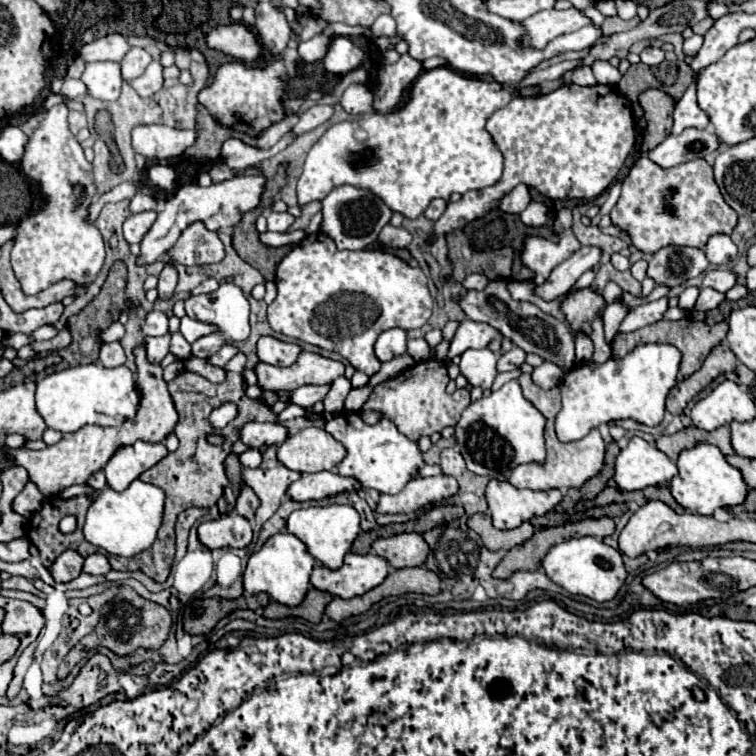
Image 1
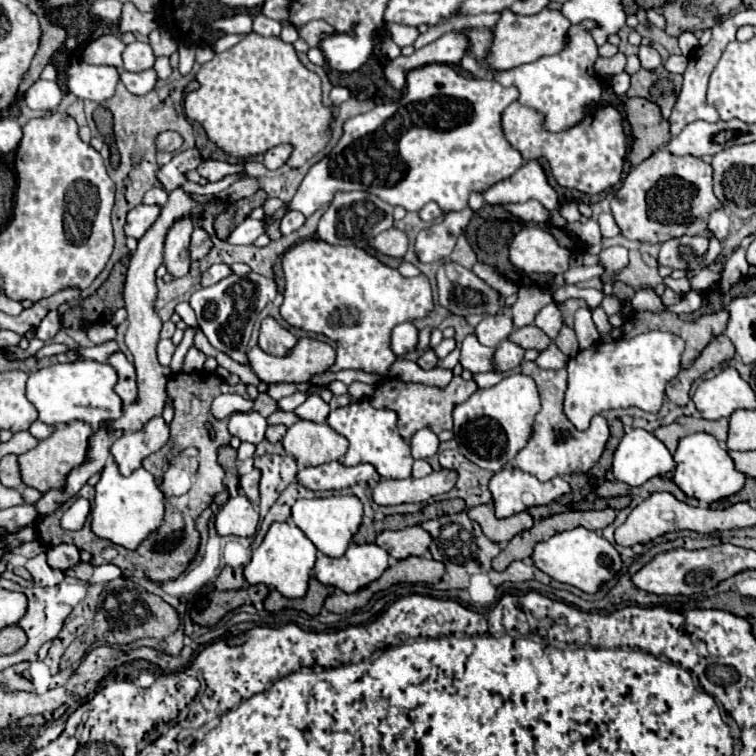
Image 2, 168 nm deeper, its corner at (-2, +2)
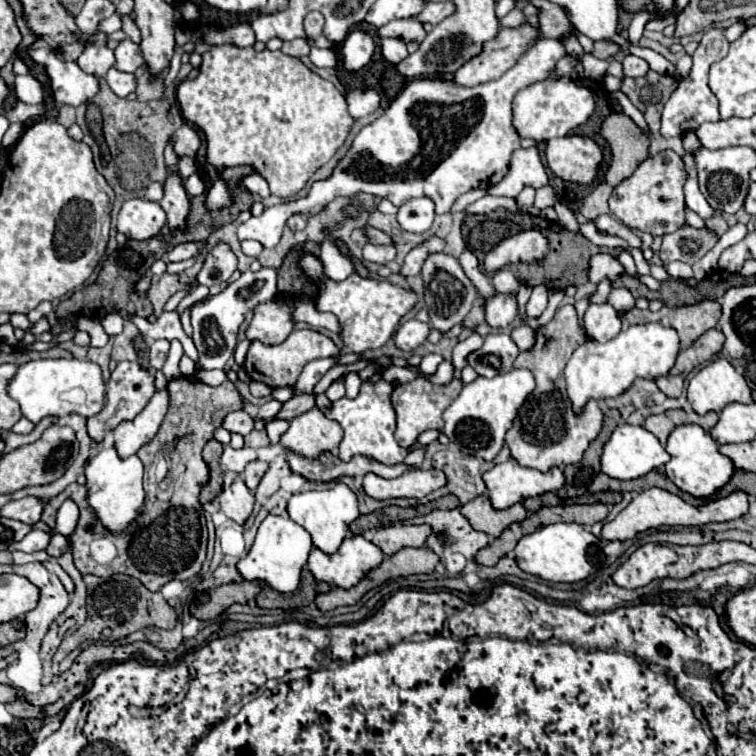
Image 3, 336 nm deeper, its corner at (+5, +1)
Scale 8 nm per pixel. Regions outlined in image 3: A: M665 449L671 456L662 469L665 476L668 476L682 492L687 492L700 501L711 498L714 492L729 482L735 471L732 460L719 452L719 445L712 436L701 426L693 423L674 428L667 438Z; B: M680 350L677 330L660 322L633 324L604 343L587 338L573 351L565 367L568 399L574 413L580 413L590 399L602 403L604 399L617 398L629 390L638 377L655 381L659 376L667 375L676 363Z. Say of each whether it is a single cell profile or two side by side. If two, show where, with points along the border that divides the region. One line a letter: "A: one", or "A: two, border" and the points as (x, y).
A: one
B: one

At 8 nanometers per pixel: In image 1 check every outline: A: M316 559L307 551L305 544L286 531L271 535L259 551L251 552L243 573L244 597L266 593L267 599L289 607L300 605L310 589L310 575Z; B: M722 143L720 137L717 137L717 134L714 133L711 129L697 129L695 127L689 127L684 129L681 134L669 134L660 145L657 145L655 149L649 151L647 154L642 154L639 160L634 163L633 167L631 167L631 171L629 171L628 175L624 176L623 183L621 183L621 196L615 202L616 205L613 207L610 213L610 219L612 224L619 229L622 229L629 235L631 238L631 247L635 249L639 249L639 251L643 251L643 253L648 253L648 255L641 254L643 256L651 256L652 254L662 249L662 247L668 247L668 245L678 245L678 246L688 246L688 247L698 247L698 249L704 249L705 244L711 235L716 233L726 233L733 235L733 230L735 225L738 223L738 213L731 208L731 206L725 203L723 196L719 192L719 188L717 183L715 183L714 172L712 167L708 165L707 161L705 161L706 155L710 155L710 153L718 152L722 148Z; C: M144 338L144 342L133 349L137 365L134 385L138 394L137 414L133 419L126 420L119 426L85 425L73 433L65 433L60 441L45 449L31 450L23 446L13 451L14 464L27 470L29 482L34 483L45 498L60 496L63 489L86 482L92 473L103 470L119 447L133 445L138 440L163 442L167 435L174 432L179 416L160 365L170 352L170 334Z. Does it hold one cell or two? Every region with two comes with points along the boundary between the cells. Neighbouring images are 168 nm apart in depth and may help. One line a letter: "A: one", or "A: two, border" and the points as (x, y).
A: one
B: two, border (645, 155), (664, 167), (674, 166), (695, 158), (703, 158)
C: two, border (144, 341), (146, 358), (152, 363), (159, 364)

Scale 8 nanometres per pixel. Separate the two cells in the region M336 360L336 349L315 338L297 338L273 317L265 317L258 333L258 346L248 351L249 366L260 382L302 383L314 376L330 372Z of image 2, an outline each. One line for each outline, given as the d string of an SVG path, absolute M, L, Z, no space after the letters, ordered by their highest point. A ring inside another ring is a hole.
M265 317L258 333L258 347L268 355L290 355L296 347L297 338L273 317Z
M302 338L296 343L293 352L283 357L274 357L264 353L258 346L248 351L249 366L260 382L272 385L272 383L302 383L310 382L314 376L330 372L336 360L336 349L316 340L315 338Z

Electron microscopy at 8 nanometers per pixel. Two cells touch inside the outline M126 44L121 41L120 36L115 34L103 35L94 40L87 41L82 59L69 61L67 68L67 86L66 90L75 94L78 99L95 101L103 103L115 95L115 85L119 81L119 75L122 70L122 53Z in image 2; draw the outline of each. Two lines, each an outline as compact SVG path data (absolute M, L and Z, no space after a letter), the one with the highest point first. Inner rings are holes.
M115 34L103 35L87 41L81 61L91 65L113 66L122 70L122 53L126 44Z
M75 60L69 61L66 90L78 99L103 103L115 95L115 85L119 81L120 70L113 66L91 65Z

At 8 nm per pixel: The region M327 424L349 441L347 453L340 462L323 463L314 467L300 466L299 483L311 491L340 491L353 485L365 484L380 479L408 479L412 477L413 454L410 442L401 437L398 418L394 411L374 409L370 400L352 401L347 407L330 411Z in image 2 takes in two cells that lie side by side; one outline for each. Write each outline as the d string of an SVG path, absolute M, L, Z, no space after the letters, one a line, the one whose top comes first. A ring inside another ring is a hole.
M370 400L352 401L347 407L330 411L326 422L349 441L347 453L341 460L342 465L354 467L359 464L371 464L380 479L399 480L412 477L414 458L410 442L401 437L397 414L394 411L374 409Z
M333 461L314 467L300 466L297 473L299 483L311 491L340 491L353 485L365 484L369 481L379 482L380 477L371 464L359 464L354 467Z

